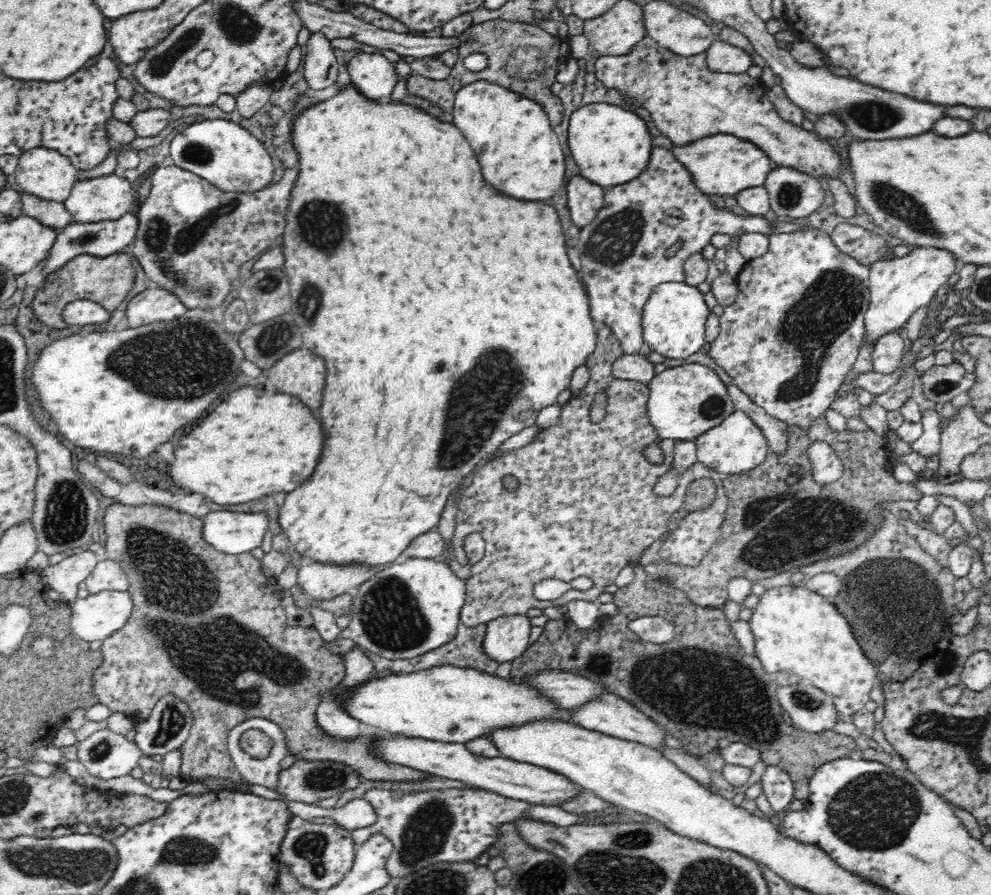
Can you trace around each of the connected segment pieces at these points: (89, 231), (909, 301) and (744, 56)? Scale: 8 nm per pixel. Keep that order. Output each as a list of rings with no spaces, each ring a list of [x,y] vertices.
[[[132,213],[124,214],[120,220],[96,224],[74,223],[70,228],[64,228],[64,232],[58,232],[56,242],[49,252],[50,260],[44,270],[44,274],[61,267],[71,258],[81,254],[94,256],[110,256],[121,253],[126,246],[134,244],[140,228],[140,217]]]
[[[918,247],[896,260],[874,264],[870,268],[871,300],[868,311],[864,314],[864,347],[874,352],[880,339],[891,332],[904,329],[908,320],[922,306],[928,306],[934,300],[937,290],[954,272],[958,272],[959,266],[949,252],[924,247]]]
[[[718,39],[705,54],[705,65],[708,72],[719,74],[746,73],[752,59],[744,49]]]

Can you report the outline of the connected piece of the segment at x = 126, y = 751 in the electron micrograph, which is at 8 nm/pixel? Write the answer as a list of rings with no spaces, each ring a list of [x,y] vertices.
[[[110,726],[100,728],[92,732],[85,740],[77,743],[77,756],[81,764],[84,764],[92,774],[100,778],[119,778],[127,776],[138,767],[138,764],[148,757],[135,740],[130,740],[124,732],[116,732]]]

